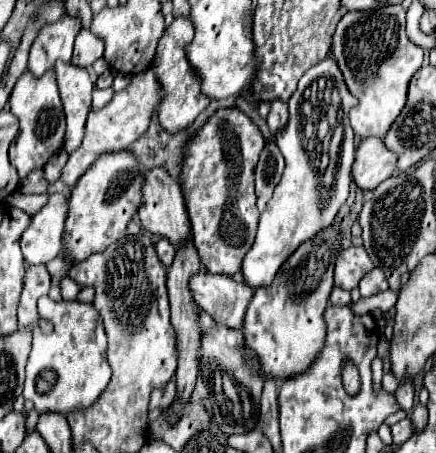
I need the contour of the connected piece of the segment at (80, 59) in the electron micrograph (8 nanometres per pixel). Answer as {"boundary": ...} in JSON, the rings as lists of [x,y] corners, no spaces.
{"boundary":[[[82,29],[76,37],[74,43],[74,55],[72,55],[72,63],[78,67],[92,67],[92,63],[96,59],[100,59],[104,53],[104,43],[102,39],[98,39],[94,33],[90,33],[88,29]]]}

